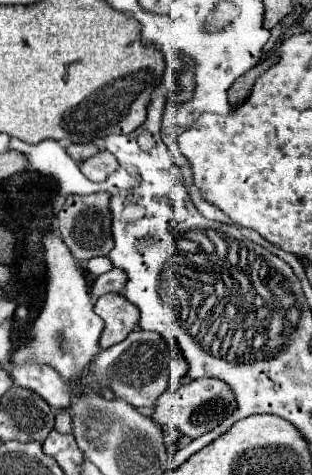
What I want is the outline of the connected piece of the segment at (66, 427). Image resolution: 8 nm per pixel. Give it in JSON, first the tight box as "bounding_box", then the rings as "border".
{"bounding_box":[56,409,72,433],"border":[[[66,409],[56,411],[56,429],[62,433],[70,433],[72,431],[72,423],[70,423],[70,413]]]}

